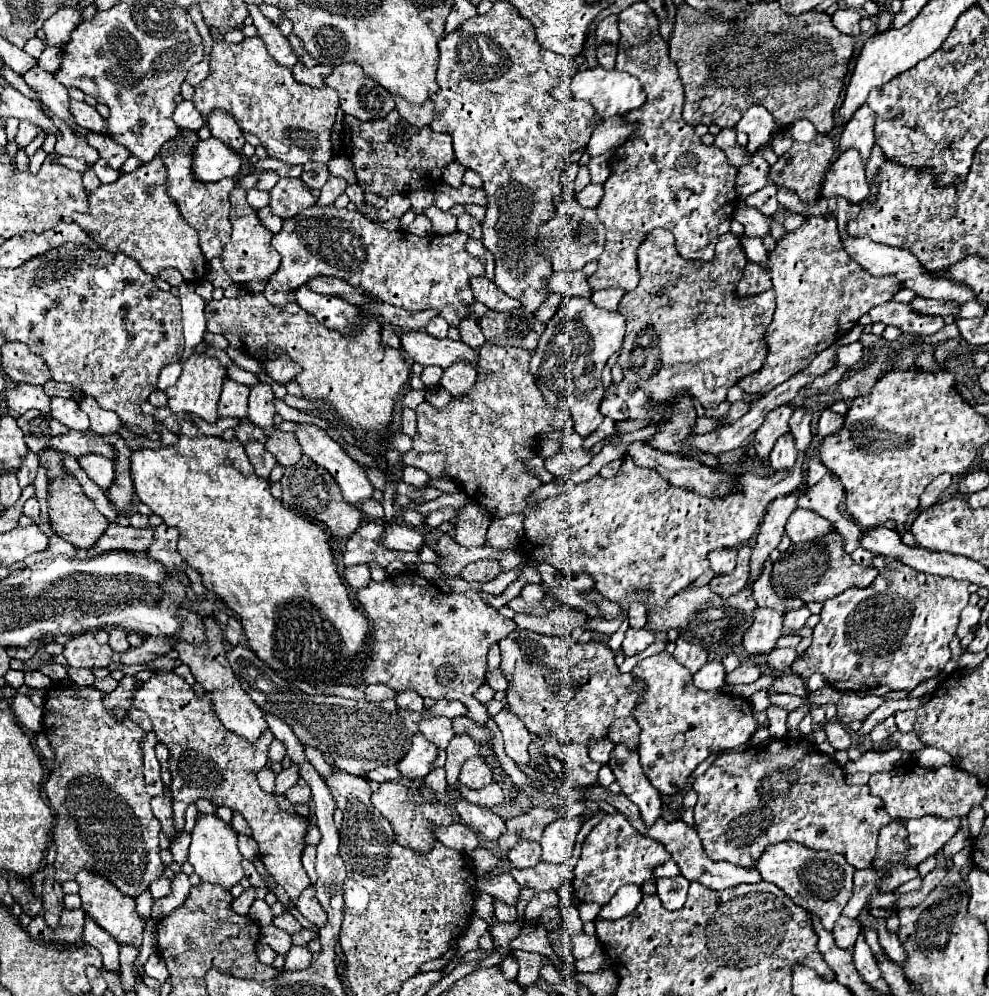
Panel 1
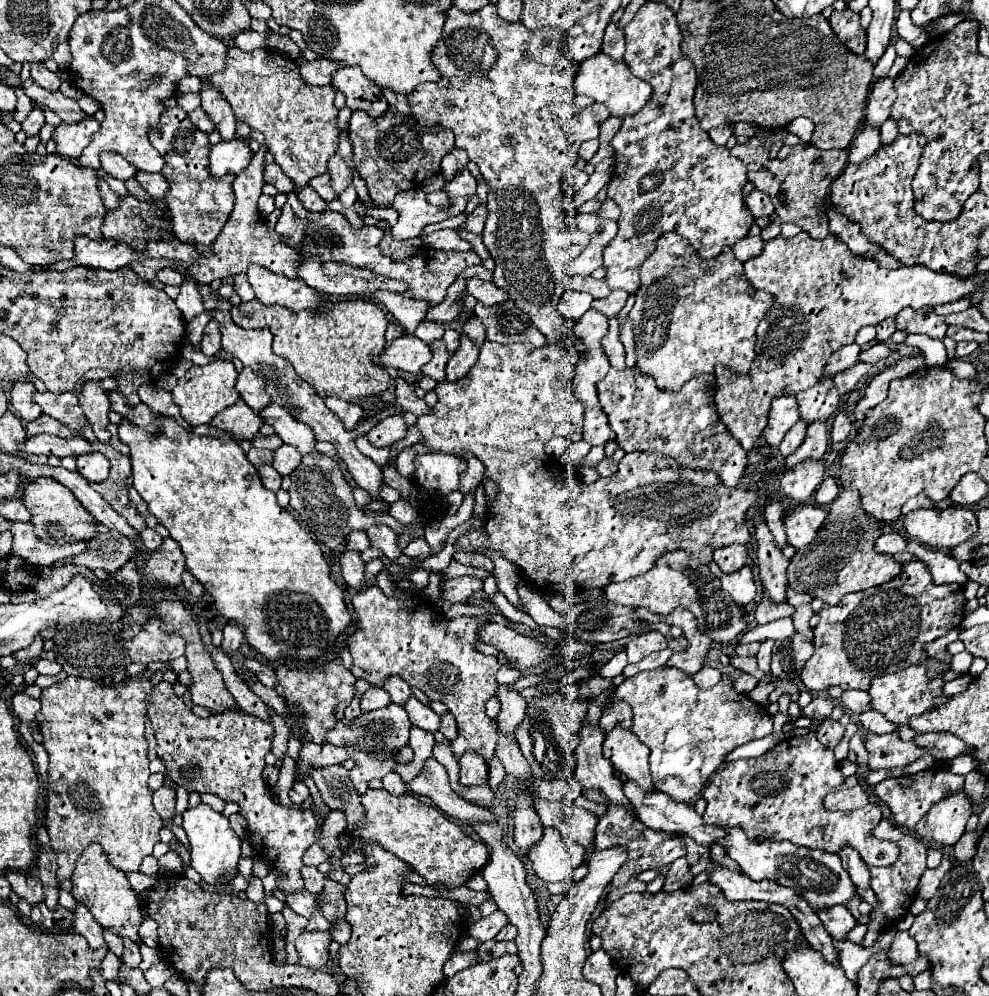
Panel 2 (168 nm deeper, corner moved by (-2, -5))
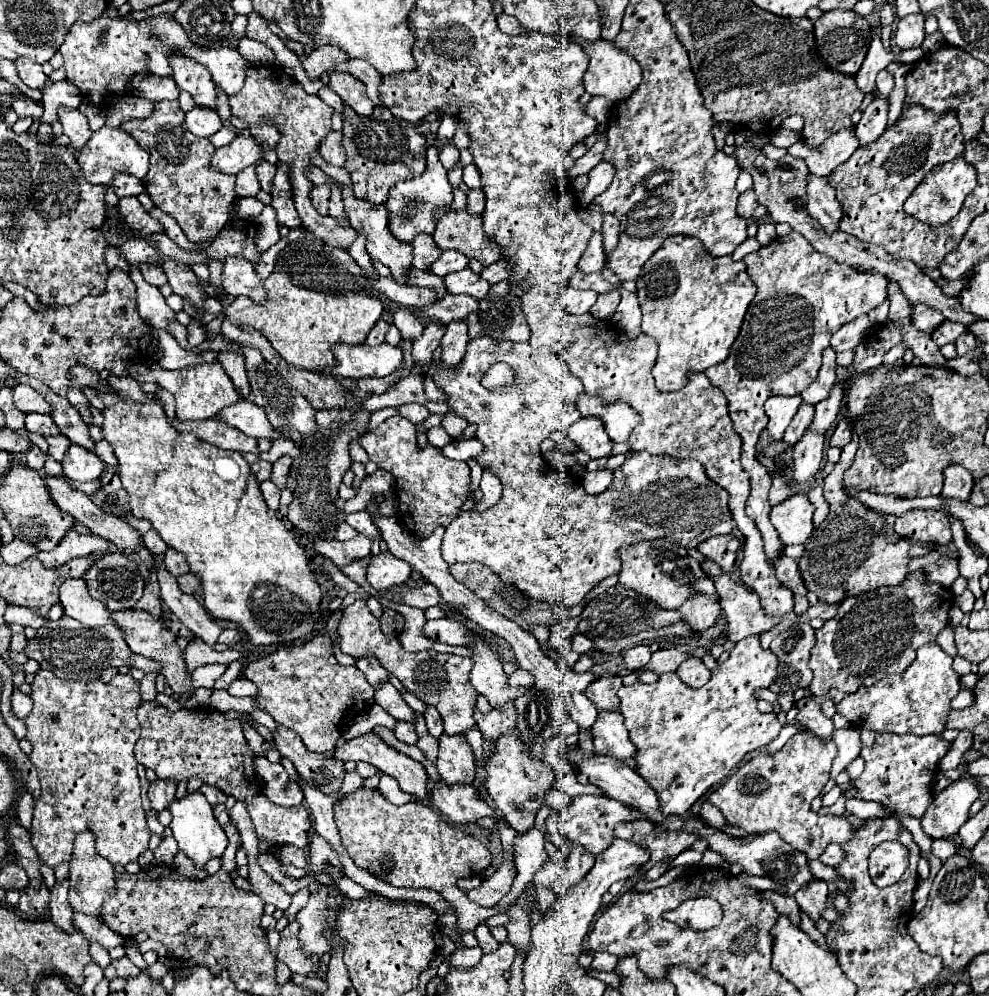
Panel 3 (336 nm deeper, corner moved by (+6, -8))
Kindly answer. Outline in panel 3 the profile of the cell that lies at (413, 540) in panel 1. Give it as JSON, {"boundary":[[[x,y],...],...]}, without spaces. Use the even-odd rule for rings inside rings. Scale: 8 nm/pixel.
{"boundary":[[[363,510],[363,512],[355,512],[355,514],[349,514],[349,516],[345,518],[345,522],[347,522],[349,526],[353,526],[359,534],[365,534],[365,536],[369,536],[369,538],[373,540],[371,554],[379,554],[379,552],[381,552],[381,550],[379,550],[381,532],[377,530],[377,526],[373,524],[371,516],[367,516],[367,512],[365,512],[365,510]]]}

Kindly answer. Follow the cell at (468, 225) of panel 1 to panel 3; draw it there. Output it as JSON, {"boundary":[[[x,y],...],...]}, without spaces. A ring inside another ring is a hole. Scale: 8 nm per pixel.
{"boundary":[[[471,190],[467,196],[467,212],[471,216],[481,216],[485,208],[485,196],[481,190]]]}

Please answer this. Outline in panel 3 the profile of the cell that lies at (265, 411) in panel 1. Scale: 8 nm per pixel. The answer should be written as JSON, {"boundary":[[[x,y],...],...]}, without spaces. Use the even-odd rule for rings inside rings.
{"boundary":[[[221,352],[219,362],[225,368],[227,376],[233,380],[241,398],[249,398],[249,382],[247,382],[247,374],[245,374],[243,356],[235,356],[235,352]]]}

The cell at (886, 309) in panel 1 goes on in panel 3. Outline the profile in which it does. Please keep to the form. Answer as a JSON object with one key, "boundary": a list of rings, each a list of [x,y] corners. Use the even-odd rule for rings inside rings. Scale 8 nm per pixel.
{"boundary":[[[923,304],[913,306],[911,318],[913,318],[913,326],[927,334],[933,334],[939,328],[939,324],[943,324],[943,314],[935,312],[933,308],[927,308]]]}

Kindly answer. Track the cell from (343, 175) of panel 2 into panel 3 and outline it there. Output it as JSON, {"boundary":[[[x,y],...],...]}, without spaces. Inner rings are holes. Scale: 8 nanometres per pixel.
{"boundary":[[[329,132],[327,138],[323,140],[319,154],[327,164],[333,166],[345,166],[345,150],[343,150],[343,134],[341,132]]]}

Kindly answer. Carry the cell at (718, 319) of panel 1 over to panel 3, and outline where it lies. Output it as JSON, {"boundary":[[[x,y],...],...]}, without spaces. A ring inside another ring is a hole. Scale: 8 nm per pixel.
{"boundary":[[[677,234],[669,236],[663,246],[645,262],[637,280],[637,298],[643,312],[641,332],[651,336],[659,346],[657,360],[651,370],[655,386],[661,392],[673,392],[687,384],[687,376],[691,372],[705,372],[705,368],[727,360],[729,350],[739,336],[743,316],[755,298],[755,286],[751,284],[743,262],[733,262],[731,256],[709,256],[699,240]]]}

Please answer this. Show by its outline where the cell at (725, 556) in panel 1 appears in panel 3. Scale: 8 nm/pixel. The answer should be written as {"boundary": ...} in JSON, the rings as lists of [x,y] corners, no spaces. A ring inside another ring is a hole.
{"boundary":[[[715,536],[711,540],[705,540],[697,550],[715,562],[723,572],[731,572],[735,568],[739,552],[739,540],[735,536]]]}

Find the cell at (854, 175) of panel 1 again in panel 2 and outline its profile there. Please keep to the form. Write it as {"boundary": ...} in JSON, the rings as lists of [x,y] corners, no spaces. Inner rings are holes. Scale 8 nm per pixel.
{"boundary":[[[861,129],[849,147],[849,163],[861,163],[881,147],[879,129]]]}

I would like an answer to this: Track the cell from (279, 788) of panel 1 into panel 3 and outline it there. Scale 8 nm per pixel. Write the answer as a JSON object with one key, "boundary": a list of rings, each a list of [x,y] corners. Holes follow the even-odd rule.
{"boundary":[[[373,732],[363,734],[363,736],[357,736],[357,738],[345,742],[341,748],[335,748],[333,758],[335,758],[335,760],[341,760],[341,762],[347,762],[347,760],[353,760],[353,762],[359,762],[359,760],[369,762],[369,764],[377,766],[383,774],[393,776],[393,778],[399,782],[399,786],[401,786],[403,792],[415,796],[415,798],[417,798],[419,802],[423,802],[423,804],[431,804],[431,790],[427,790],[427,778],[429,778],[429,776],[427,776],[425,766],[423,766],[421,762],[417,762],[417,760],[413,760],[413,758],[409,758],[409,756],[405,756],[405,754],[393,750],[393,748],[389,748],[389,746],[387,746],[377,734],[373,734]]]}

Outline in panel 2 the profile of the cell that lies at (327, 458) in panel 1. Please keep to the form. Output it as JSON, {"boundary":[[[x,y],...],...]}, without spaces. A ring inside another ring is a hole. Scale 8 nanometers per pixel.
{"boundary":[[[269,403],[267,409],[263,409],[259,413],[259,417],[263,419],[263,423],[273,427],[275,435],[279,435],[283,439],[283,443],[297,447],[297,451],[301,455],[315,451],[313,431],[305,423],[299,423],[297,419],[293,419],[287,409],[279,407],[277,403]]]}

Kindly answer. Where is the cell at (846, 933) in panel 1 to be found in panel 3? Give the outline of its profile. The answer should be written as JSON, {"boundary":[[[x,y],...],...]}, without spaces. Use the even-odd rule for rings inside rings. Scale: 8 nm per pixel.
{"boundary":[[[815,880],[815,884],[807,884],[807,888],[799,888],[795,900],[803,914],[807,914],[813,922],[821,918],[821,912],[827,904],[827,884],[823,880]]]}

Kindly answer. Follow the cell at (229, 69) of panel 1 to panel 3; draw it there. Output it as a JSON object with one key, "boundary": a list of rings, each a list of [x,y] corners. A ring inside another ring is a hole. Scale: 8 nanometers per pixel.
{"boundary":[[[267,64],[267,66],[249,66],[245,72],[245,86],[241,92],[229,96],[229,106],[231,114],[245,120],[249,126],[259,126],[259,124],[269,124],[273,122],[279,130],[279,144],[275,146],[275,152],[279,156],[279,162],[289,166],[289,182],[291,182],[291,192],[293,192],[293,202],[299,212],[301,224],[313,232],[317,238],[321,238],[329,246],[339,246],[347,250],[351,242],[355,240],[355,230],[351,226],[339,226],[339,222],[331,216],[321,218],[317,210],[311,204],[311,190],[313,182],[307,178],[311,164],[313,152],[319,150],[323,138],[331,132],[331,116],[333,108],[327,106],[319,96],[311,96],[303,90],[303,86],[291,78],[281,66],[277,64]]]}

